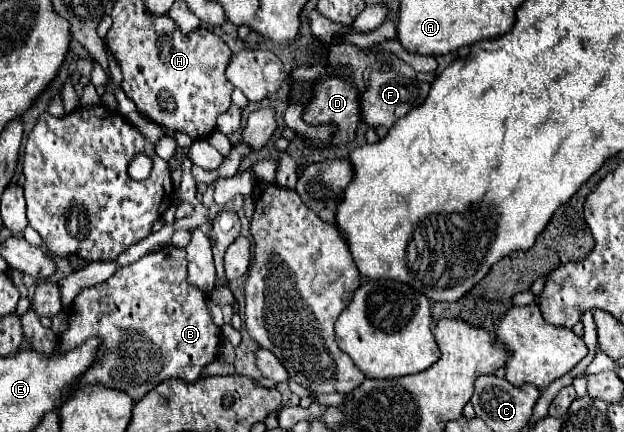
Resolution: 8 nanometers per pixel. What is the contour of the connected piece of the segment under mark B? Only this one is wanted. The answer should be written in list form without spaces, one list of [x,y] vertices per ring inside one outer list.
[[[168,246],[168,250],[150,252],[138,262],[118,268],[118,272],[106,282],[80,292],[72,304],[68,328],[58,336],[56,352],[64,354],[74,350],[90,338],[100,338],[100,346],[96,362],[74,382],[74,388],[102,384],[106,388],[122,390],[132,396],[134,402],[138,402],[164,380],[180,378],[186,382],[196,382],[204,366],[216,360],[220,346],[220,328],[212,322],[204,300],[206,294],[186,280],[186,252],[174,246]]]

